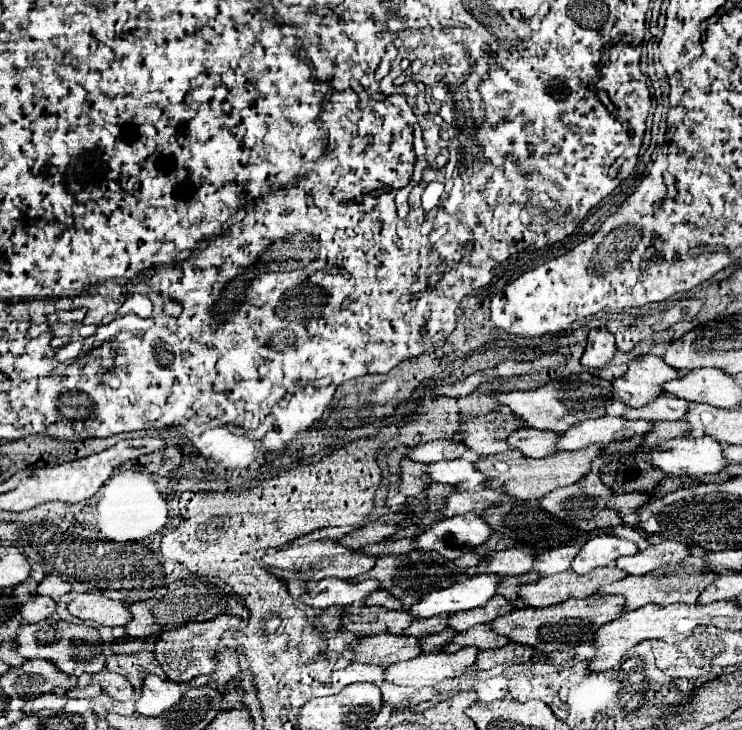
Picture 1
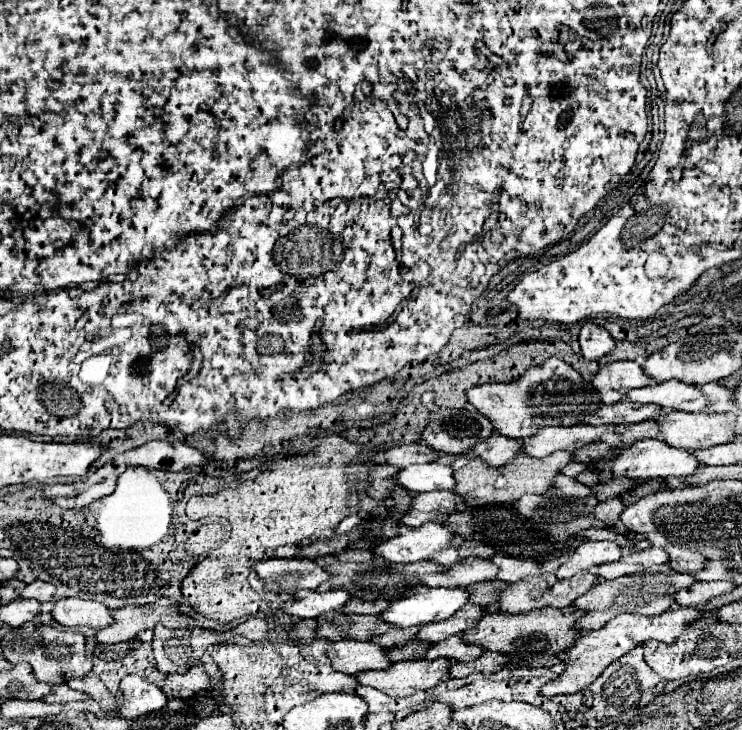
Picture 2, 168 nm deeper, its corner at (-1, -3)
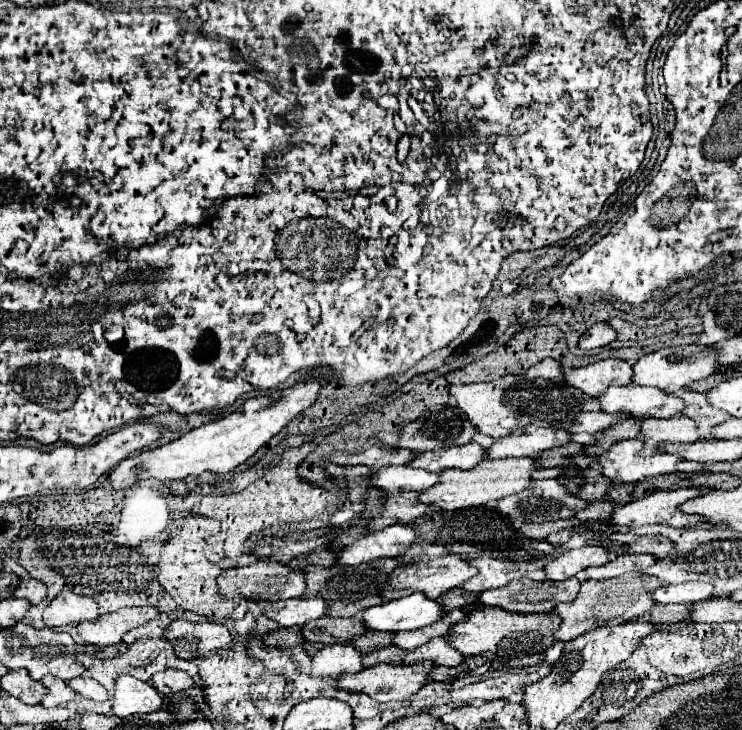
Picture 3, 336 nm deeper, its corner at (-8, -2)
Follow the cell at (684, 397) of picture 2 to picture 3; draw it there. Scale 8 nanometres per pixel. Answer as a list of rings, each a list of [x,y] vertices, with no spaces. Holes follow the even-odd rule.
[[[625,385],[625,387],[609,387],[601,395],[597,395],[599,409],[605,413],[625,413],[629,417],[657,417],[667,419],[683,409],[683,401],[679,397],[667,395],[655,387],[639,387],[639,385]]]

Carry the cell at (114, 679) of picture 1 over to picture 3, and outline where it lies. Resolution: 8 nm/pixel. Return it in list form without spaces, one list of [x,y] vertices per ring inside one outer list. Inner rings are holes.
[[[75,677],[71,681],[67,681],[67,687],[73,689],[77,695],[93,699],[93,701],[107,701],[107,691],[103,685],[99,685],[95,679],[87,679],[87,677]]]

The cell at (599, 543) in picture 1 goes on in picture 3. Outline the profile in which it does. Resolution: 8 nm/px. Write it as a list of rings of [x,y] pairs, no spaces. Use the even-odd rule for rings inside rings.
[[[585,545],[579,549],[569,549],[569,551],[561,553],[557,559],[549,561],[545,565],[545,575],[551,581],[563,581],[563,579],[577,575],[579,571],[583,571],[587,567],[603,565],[607,561],[609,561],[609,555],[607,555],[605,547]]]

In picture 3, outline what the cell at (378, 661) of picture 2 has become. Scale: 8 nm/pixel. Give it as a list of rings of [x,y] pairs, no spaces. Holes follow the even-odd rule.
[[[325,645],[313,655],[313,677],[337,677],[341,673],[357,673],[363,669],[361,653],[351,645]]]

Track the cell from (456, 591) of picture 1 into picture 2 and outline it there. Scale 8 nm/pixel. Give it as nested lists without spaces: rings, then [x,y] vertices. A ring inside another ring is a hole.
[[[430,588],[426,592],[400,598],[386,612],[380,614],[384,622],[400,628],[422,626],[452,618],[470,598],[466,588]]]

